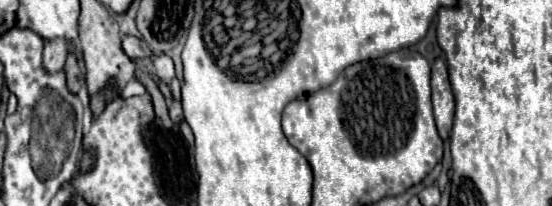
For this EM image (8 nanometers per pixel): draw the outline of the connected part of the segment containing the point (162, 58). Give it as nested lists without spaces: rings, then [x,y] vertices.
[[[158,54],[156,60],[154,60],[154,70],[164,82],[170,82],[174,78],[174,62],[172,62],[172,58],[166,56],[166,54]]]

